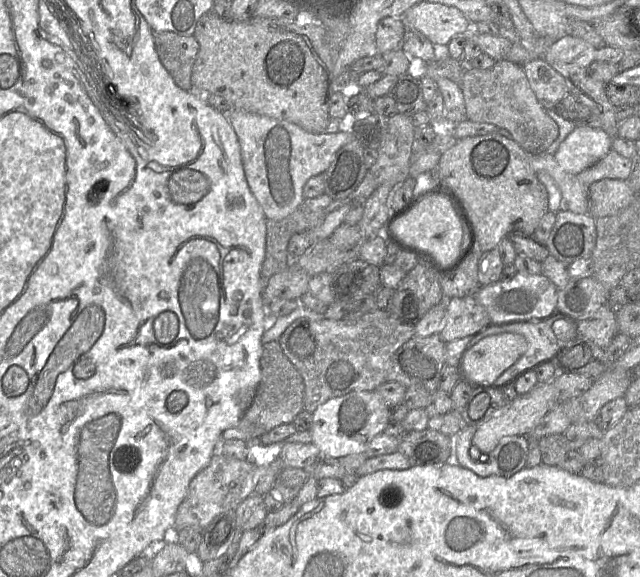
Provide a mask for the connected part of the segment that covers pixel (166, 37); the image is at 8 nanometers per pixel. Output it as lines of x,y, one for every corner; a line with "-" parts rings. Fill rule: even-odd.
173,32
154,33
155,48
160,62
177,86
186,91
192,88
192,70
199,51
199,43
191,36

